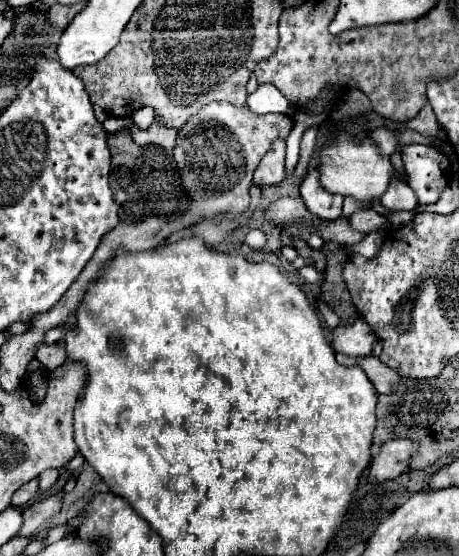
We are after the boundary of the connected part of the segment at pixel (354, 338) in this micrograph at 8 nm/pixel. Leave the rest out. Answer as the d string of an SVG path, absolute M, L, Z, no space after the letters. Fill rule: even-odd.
M356 319L356 323L348 327L336 327L332 335L334 335L334 341L332 341L334 349L350 357L370 355L372 343L376 339L376 335L372 333L372 329L366 325L364 319Z

